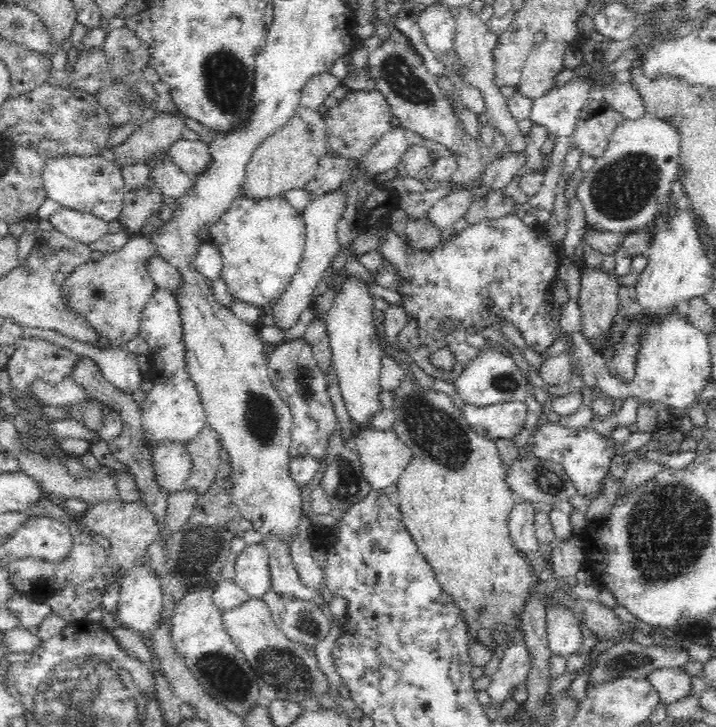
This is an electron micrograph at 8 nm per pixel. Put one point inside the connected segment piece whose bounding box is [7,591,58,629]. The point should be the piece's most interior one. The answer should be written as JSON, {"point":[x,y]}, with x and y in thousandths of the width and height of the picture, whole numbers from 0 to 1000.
{"point":[43,842]}

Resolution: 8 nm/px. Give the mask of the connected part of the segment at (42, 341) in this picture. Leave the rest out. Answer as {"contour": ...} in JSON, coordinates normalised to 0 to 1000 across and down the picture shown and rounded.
{"contour":[[[31,459],[20,475],[21,481],[17,484],[17,490],[13,491],[8,506],[21,536],[39,542],[39,531],[50,520],[59,520],[71,532],[87,524],[92,517],[99,516],[99,506],[106,487],[101,486],[95,479],[75,475],[53,459]]]}

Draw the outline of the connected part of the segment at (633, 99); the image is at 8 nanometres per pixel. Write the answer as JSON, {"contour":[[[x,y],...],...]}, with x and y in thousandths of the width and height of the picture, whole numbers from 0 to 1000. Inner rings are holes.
{"contour":[[[870,110],[842,121],[842,135],[873,164],[888,165],[901,158],[895,138],[890,135],[881,117]]]}

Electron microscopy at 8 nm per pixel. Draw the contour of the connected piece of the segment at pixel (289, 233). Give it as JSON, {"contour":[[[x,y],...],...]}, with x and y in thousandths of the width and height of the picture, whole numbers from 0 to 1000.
{"contour":[[[337,268],[293,309],[291,331],[307,348],[310,355],[307,382],[318,392],[324,406],[348,420],[366,422],[397,404],[402,389],[416,373],[425,349],[427,325],[423,300],[392,270],[359,274]]]}

